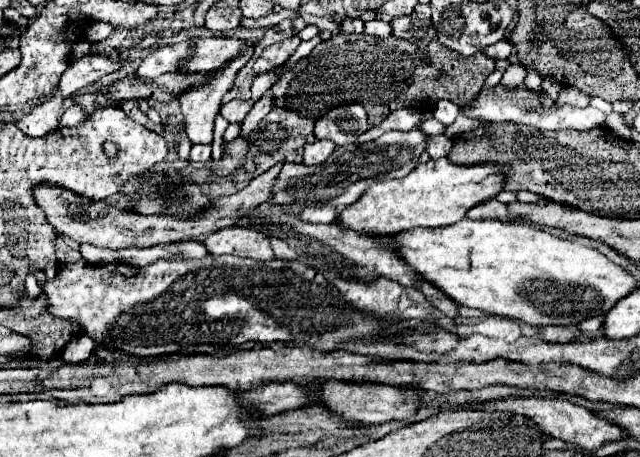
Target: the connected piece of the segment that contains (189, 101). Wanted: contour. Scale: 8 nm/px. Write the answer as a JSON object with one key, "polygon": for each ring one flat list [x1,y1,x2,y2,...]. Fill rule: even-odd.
{"polygon":[[245,42,243,50,237,54,237,58,233,58,231,62,227,62,221,68,213,70,213,76,207,82,203,82,203,84,191,88,179,96,183,122,185,122,185,132,187,132,187,136,191,138,193,144,197,144,197,142,213,142,213,122,215,122,215,116,219,114,222,98,233,87,235,76,239,74,239,70,253,56,255,46,257,46,257,42]]}

